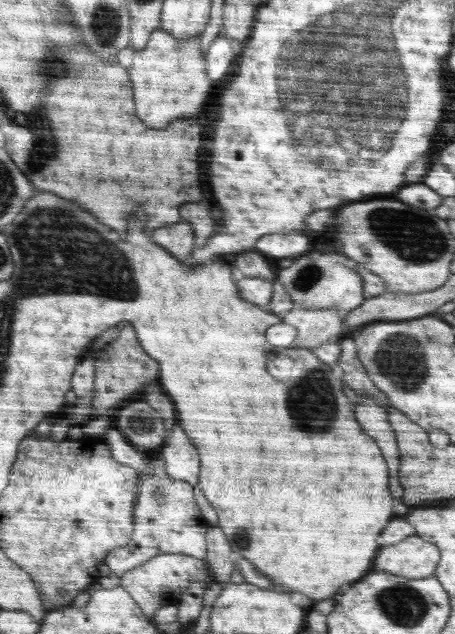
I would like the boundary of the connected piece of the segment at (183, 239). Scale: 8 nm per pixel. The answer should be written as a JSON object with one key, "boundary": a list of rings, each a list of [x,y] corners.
{"boundary":[[[183,222],[174,224],[168,228],[158,228],[152,232],[152,238],[172,252],[172,256],[180,256],[180,262],[189,262],[191,255],[195,252],[195,234],[190,224]]]}

